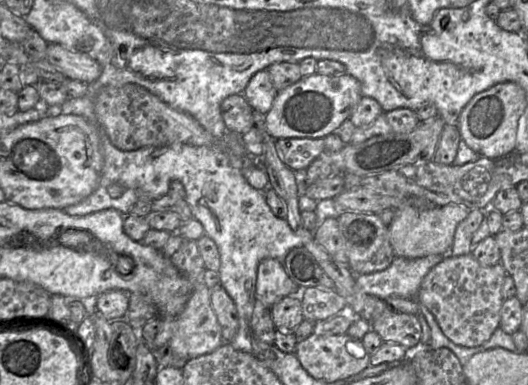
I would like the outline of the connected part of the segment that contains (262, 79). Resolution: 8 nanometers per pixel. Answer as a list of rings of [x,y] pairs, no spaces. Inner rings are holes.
[[[267,70],[255,73],[244,90],[244,97],[259,116],[265,116],[272,107],[278,91]]]

